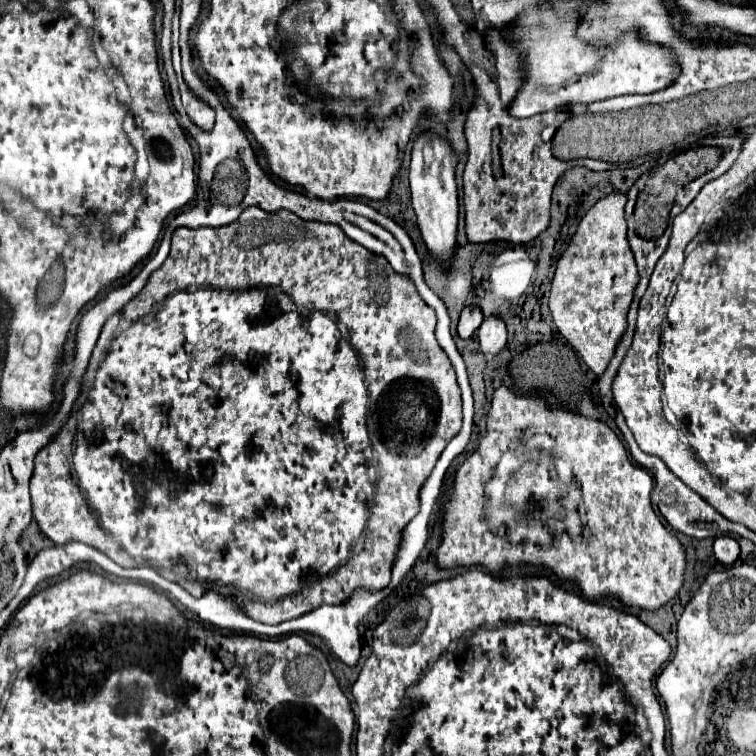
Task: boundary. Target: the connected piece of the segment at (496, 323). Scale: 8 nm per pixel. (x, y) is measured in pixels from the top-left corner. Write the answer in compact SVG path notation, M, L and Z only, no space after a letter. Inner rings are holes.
M489 316L479 326L479 342L485 356L495 356L507 342L507 328L499 316Z

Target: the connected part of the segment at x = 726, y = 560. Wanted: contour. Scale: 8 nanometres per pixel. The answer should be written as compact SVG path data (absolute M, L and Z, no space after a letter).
M719 536L715 538L715 544L713 544L713 550L715 550L715 558L721 562L721 564L735 564L737 558L739 558L739 542L731 536Z

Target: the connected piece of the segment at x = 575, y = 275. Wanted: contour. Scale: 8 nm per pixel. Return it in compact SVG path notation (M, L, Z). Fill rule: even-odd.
M611 194L603 200L599 200L583 216L567 250L561 254L561 258L557 262L553 284L551 284L551 296L549 296L549 310L553 314L553 320L559 328L559 332L569 340L569 344L581 354L585 364L597 376L603 374L611 356L615 354L615 344L619 342L619 336L623 334L623 330L627 326L625 316L627 316L627 308L633 300L631 292L635 290L635 280L639 280L635 260L633 260L633 254L627 244L627 224L623 218L623 208L625 208L625 196Z

